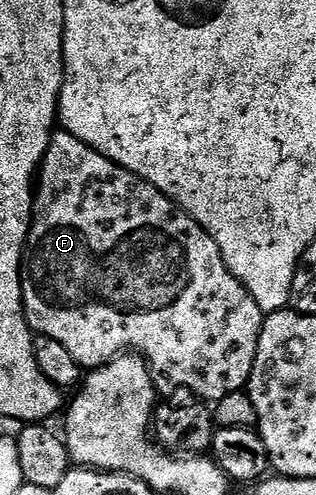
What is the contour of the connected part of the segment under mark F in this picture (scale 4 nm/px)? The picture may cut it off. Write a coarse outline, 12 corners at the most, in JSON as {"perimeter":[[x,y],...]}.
{"perimeter":[[53,132],[29,326],[157,390],[248,384],[265,314],[172,198]]}

